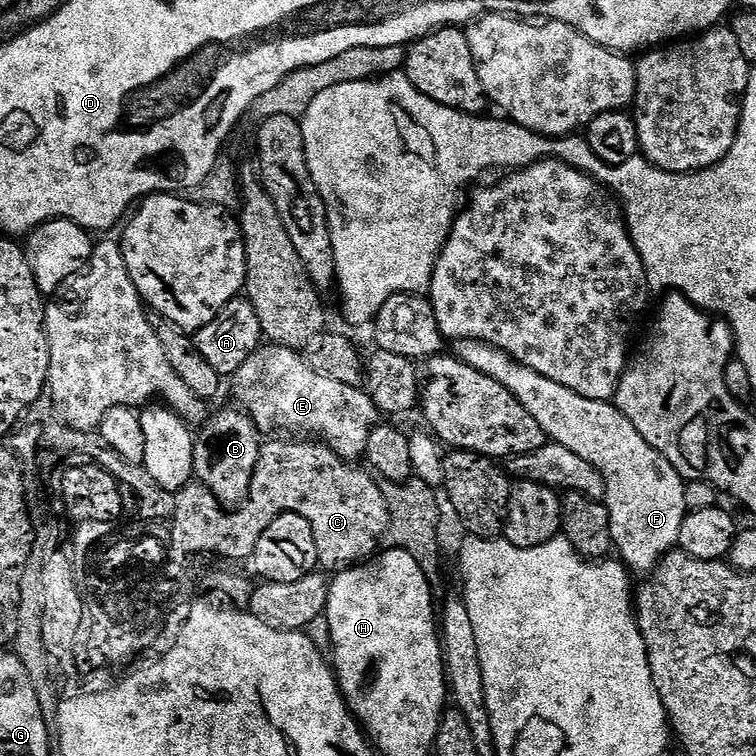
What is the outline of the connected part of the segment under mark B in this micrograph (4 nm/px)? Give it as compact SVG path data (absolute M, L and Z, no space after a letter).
M231 407L224 408L213 416L211 413L199 425L200 432L198 428L192 442L194 446L192 474L199 483L207 486L210 494L221 506L235 510L248 498L250 482L254 478L254 470L260 457L262 433L243 408Z

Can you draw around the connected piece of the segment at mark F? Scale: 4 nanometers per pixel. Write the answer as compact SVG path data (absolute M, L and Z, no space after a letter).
M457 340L454 348L456 359L486 374L486 378L502 382L502 386L506 386L506 390L510 390L510 394L514 394L514 398L518 398L522 406L526 406L530 418L534 418L534 422L542 426L545 437L551 443L566 446L566 450L578 454L578 458L590 462L590 466L594 466L594 470L602 474L606 482L606 494L602 502L608 507L610 534L615 551L620 551L619 559L633 573L655 572L657 564L677 547L678 534L682 534L682 522L690 511L686 506L686 481L678 474L678 470L674 470L667 458L658 454L658 450L654 450L654 446L650 446L650 442L646 442L646 438L642 438L642 434L634 430L634 422L630 422L630 418L626 418L626 414L622 414L615 403L582 398L582 394L574 394L574 390L566 390L566 386L558 386L558 382L542 378L542 374L530 370L530 366L522 366L502 350L481 340Z

